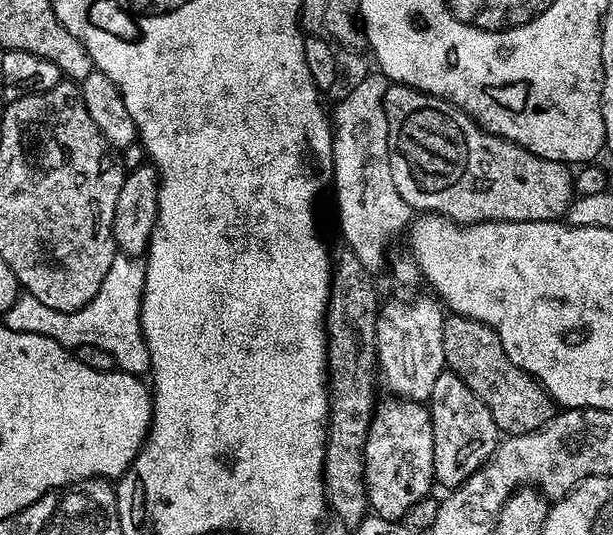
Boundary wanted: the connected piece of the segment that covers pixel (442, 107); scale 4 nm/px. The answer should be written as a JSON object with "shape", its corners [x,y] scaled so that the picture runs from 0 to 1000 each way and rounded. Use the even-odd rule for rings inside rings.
{"shape":[[[638,157],[625,193],[635,232],[631,269],[641,340],[672,394],[721,400],[759,422],[775,415],[897,415],[917,409],[941,368],[935,318],[923,301],[884,295],[842,265],[803,250],[724,183],[688,176],[672,161]]]}

